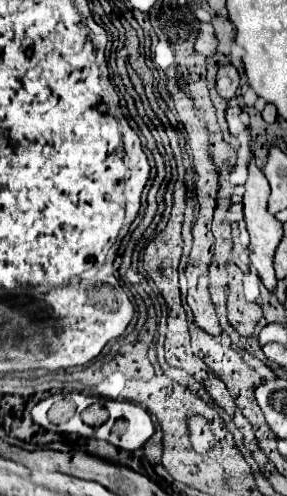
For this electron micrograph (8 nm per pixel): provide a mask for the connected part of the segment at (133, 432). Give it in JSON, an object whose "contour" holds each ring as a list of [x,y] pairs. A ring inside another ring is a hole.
{"contour":[[[109,402],[109,412],[111,418],[107,422],[107,432],[113,436],[123,436],[123,450],[133,452],[139,450],[155,432],[153,420],[147,414],[145,408],[131,404],[131,402]],[[123,420],[123,430],[121,426],[115,426]]]}

